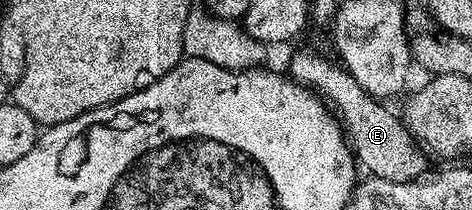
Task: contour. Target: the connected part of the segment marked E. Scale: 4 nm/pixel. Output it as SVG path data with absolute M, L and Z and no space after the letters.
M298 51L290 59L288 75L326 100L339 115L345 136L359 166L373 177L391 182L410 182L427 174L427 152L416 142L403 118L388 109L385 102L372 97L341 64L312 52Z

